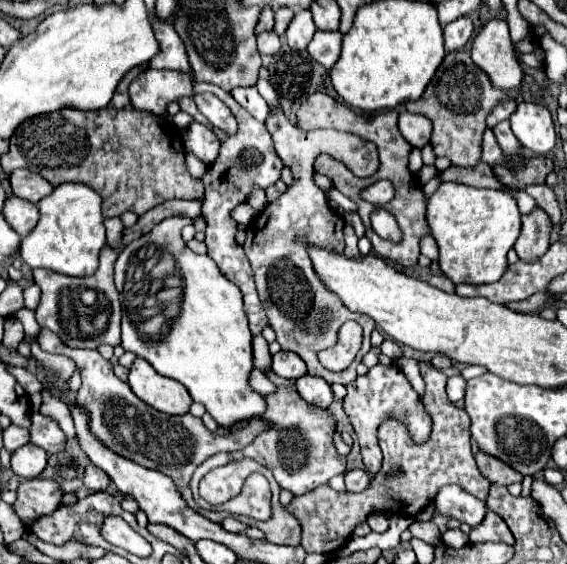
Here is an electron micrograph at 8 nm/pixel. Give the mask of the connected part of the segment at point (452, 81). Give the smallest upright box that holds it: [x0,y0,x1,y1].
[406,51,520,167]

